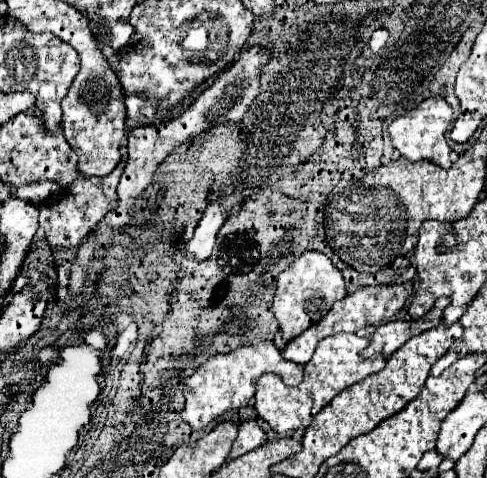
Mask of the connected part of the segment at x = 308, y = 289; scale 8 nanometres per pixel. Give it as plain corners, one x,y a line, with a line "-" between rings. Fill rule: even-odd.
306,250
298,260
294,260
278,276
278,290
274,296
274,316
280,322
280,332
284,342
290,342
294,336
308,330
316,320
320,320
336,300
346,296
346,284
342,272
332,264
332,260
316,250

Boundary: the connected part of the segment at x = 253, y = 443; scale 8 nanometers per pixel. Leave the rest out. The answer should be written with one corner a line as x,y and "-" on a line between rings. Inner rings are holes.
246,420
238,426
238,438
234,440
234,446
230,450
228,460
236,460
240,456
244,456
246,452
262,446
266,442
266,434
264,430
256,424
256,420

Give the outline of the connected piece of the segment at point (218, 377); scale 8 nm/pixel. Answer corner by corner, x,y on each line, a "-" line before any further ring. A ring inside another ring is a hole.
258,342
252,346
236,348
230,354
216,354
206,360
204,366
200,366
188,380
186,380
186,406
180,414
184,422
190,424
194,432
204,430
212,420
222,416
228,410
238,410
250,404
256,392
256,382
262,374
276,374
284,380
288,386
298,386
302,382
302,366
300,364
288,364
280,356
280,350
274,346
274,342

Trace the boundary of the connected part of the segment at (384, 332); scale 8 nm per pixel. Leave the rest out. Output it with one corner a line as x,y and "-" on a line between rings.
392,320
386,324
380,324
376,328
376,332
370,338
368,348
364,350
364,354
374,356
374,354
382,354
384,358
388,358
390,354
394,354
406,340
410,340
412,336
418,336
426,330
434,328
434,322
430,320

